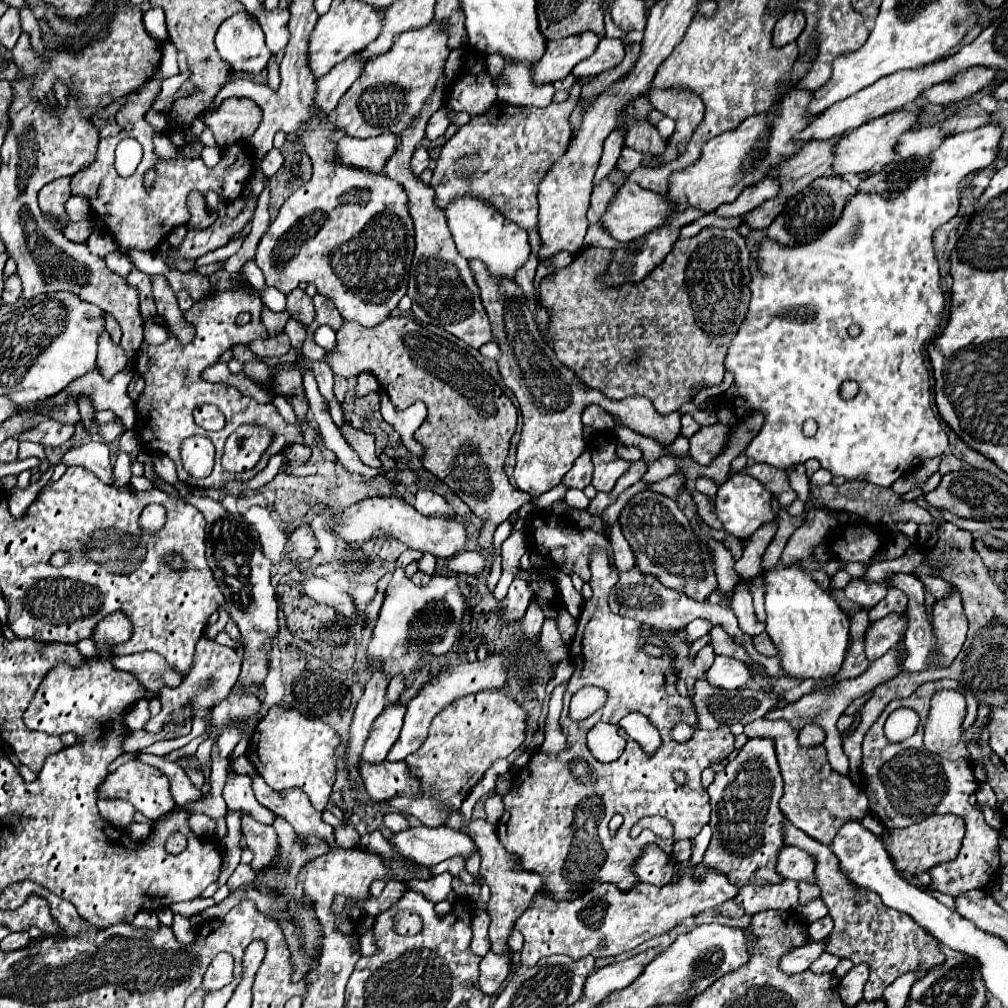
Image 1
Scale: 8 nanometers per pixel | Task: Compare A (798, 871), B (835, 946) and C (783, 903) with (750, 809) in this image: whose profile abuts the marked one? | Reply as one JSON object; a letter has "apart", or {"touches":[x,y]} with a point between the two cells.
{"A":{"touches":[777,861]},"B":{"touches":[783,832]},"C":{"touches":[760,884]}}

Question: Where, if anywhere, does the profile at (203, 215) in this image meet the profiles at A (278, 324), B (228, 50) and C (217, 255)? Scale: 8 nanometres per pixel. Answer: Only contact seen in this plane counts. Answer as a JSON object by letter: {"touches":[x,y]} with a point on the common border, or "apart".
{"A":"apart","B":"apart","C":"apart"}

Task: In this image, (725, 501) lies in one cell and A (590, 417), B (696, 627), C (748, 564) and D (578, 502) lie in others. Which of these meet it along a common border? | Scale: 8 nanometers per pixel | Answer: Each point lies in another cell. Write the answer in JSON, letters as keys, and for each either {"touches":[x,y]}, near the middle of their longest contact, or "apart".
{"A":"apart","B":"apart","C":{"touches":[760,526]},"D":"apart"}

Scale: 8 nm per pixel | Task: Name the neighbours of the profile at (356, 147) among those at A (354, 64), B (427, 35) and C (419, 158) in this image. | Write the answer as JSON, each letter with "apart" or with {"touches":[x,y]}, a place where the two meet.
{"A":"apart","B":{"touches":[373,136]},"C":"apart"}

